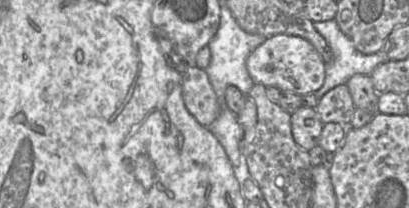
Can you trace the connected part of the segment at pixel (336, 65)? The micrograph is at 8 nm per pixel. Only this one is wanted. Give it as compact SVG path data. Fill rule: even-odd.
M334 19L314 22L314 27L325 38L333 52L332 61L326 63L324 84L313 93L319 100L334 87L346 84L353 75L370 75L379 64L389 60L383 51L374 54L359 52Z

